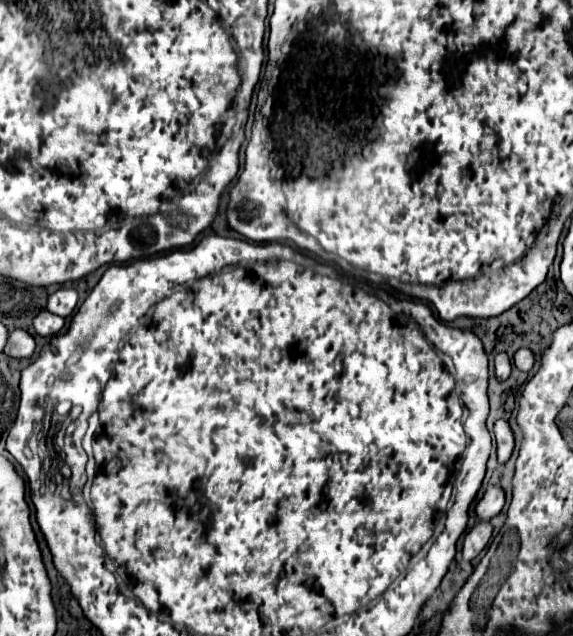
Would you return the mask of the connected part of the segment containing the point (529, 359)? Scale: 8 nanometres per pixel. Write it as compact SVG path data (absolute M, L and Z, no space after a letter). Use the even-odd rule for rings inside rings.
M518 349L514 355L514 365L520 371L530 371L534 367L534 353L530 349Z

